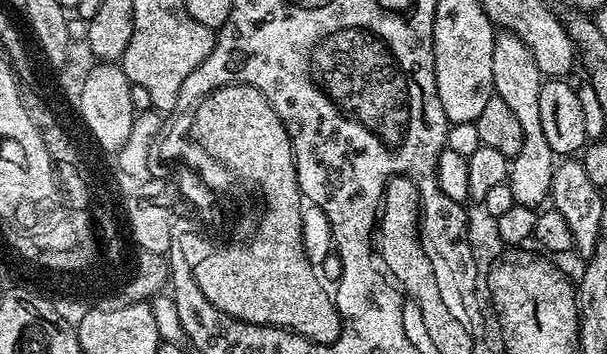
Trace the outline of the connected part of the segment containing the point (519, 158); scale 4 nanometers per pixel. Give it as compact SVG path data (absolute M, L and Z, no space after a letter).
M500 31L494 41L494 85L495 98L506 101L507 107L518 117L522 124L522 149L511 156L507 182L510 193L514 193L514 201L523 207L539 208L540 202L549 198L552 189L552 173L558 162L553 155L550 144L542 134L542 125L538 118L538 89L542 76L538 65L534 65L534 57L530 57L530 49L522 45L517 35L509 31Z

